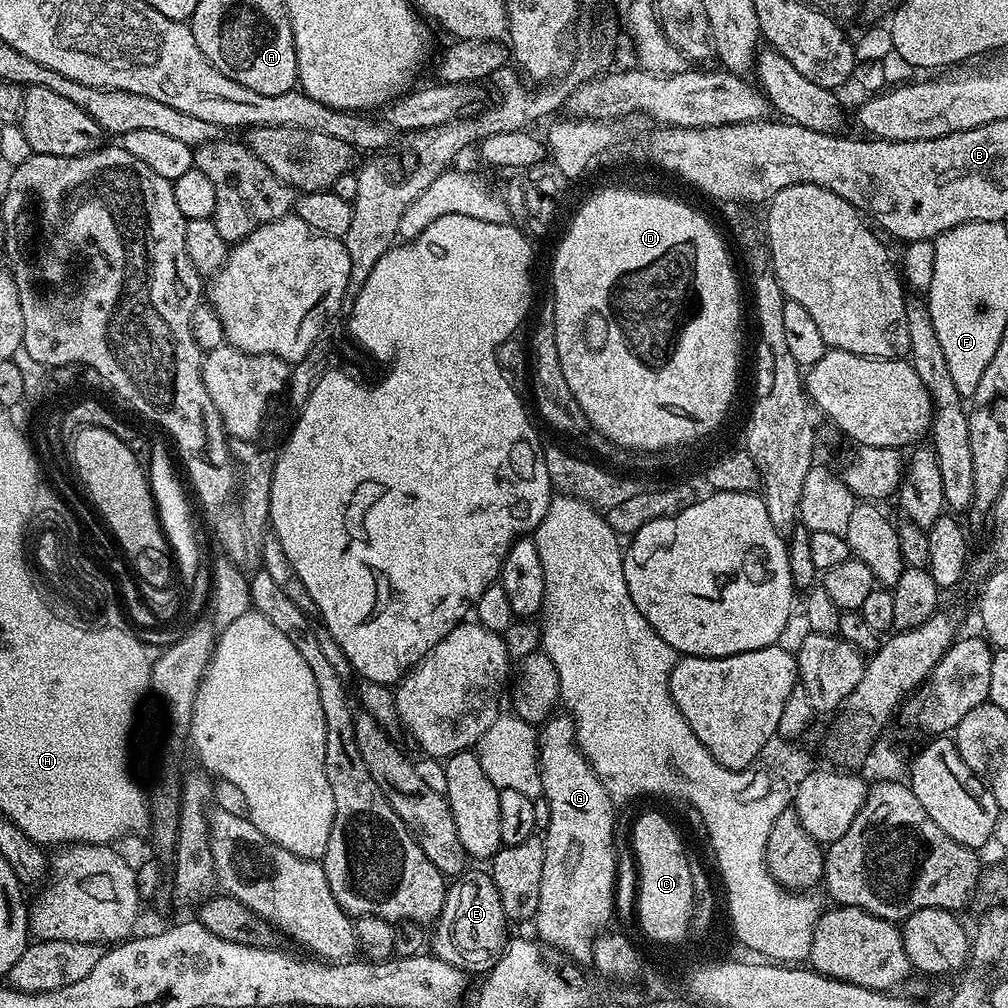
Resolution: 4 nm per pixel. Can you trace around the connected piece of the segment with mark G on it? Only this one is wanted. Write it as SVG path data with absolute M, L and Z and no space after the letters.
M556 714L547 719L543 722L542 727L538 732L541 790L543 792L542 796L547 799L550 804L550 826L542 836L544 841L542 887L540 893L538 893L538 910L534 917L534 925L536 924L537 932L535 935L538 937L541 945L549 946L548 944L553 944L558 951L565 952L565 954L572 959L569 961L580 962L576 960L585 960L585 962L588 962L592 959L592 943L596 940L596 937L599 934L603 933L605 929L609 927L608 919L613 919L616 906L617 849L615 847L612 848L612 808L614 809L614 802L610 798L610 794L606 794L606 786L602 786L598 774L594 774L594 770L590 766L588 759L580 752L580 746L576 743L576 723L573 722L571 715L563 715L564 716L558 716L558 714Z

